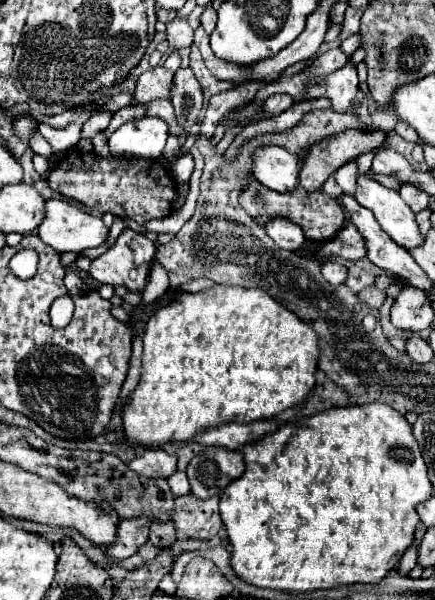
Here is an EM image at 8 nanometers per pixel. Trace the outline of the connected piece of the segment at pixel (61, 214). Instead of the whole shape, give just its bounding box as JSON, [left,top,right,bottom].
[37,198,109,252]

